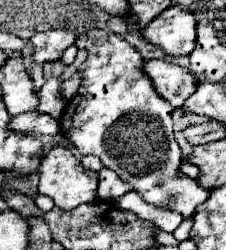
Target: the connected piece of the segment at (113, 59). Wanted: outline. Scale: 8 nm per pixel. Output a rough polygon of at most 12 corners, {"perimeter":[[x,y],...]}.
{"perimeter":[[83,33],[81,87],[59,119],[149,205],[189,219],[209,191],[179,173],[173,107],[145,59]]}

